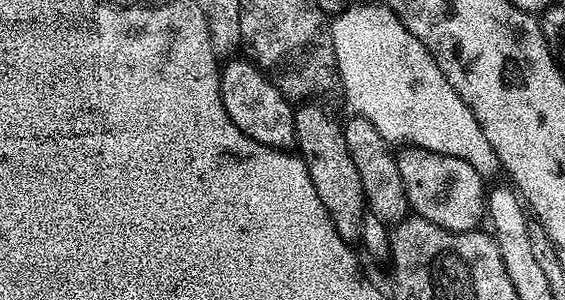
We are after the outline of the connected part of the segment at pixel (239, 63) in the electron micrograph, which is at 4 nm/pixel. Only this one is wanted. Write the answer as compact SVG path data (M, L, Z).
M251 59L248 60L232 60L219 69L222 106L230 122L234 122L236 131L245 138L271 148L291 149L296 142L293 105L288 105L289 97L277 85L276 89L264 77L267 75Z

